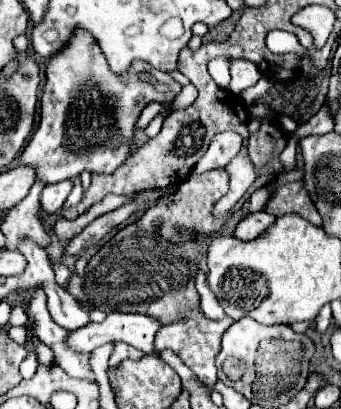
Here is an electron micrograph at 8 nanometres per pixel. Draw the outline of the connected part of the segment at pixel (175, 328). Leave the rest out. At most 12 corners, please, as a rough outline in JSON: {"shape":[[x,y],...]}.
{"shape":[[191,310],[162,325],[155,352],[170,349],[203,385],[217,381],[215,357],[233,321]]}

